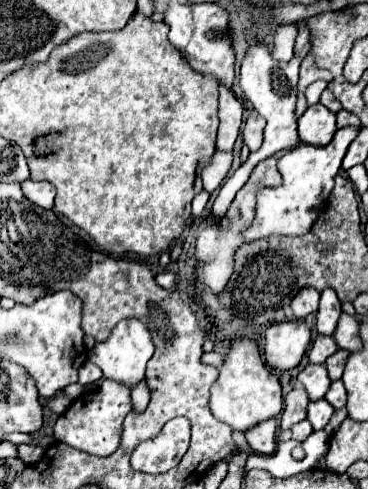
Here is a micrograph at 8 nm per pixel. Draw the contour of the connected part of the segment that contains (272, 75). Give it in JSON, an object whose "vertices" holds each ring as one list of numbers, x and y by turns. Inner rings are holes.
{"vertices":[[255,41,253,45,249,45,247,49,247,55,243,59,243,65,241,65,241,89,243,93,247,95,247,99,253,103,253,107,257,109,257,113,261,117,265,117,267,125,265,125,265,139,263,139,263,145,259,151,251,153,249,159,227,179,227,183,221,187,221,191,217,193,215,197,215,203,213,203,213,209,215,213,223,215,227,211,227,207,231,205,231,201,235,199,237,191,243,187,243,183,247,181,249,173,253,171,253,167,267,159,267,157,273,157,281,151,289,151,289,149,295,149,301,139,297,135,297,117,295,117,295,107,297,107,297,81,299,81,299,63,301,63,301,57,293,57,291,61,287,63,279,63,271,57,271,49,263,43,263,41]]}

